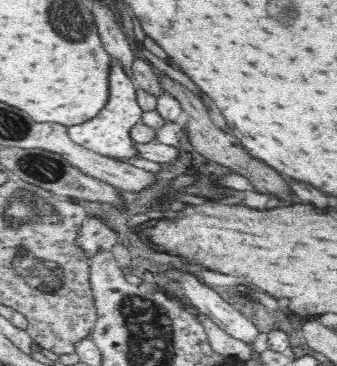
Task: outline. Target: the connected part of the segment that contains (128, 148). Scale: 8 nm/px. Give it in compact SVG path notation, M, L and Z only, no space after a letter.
M113 59L111 68L109 68L109 98L107 98L107 104L91 120L87 120L83 124L69 126L66 131L73 142L103 156L135 158L137 149L135 149L135 143L131 142L129 130L131 130L131 126L140 122L143 113L141 107L137 104L133 80L127 76L121 64Z

